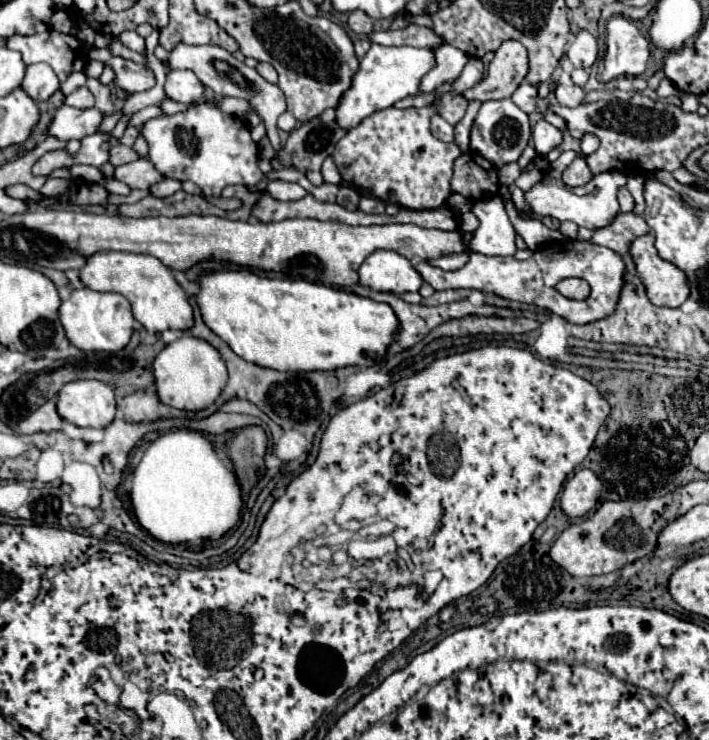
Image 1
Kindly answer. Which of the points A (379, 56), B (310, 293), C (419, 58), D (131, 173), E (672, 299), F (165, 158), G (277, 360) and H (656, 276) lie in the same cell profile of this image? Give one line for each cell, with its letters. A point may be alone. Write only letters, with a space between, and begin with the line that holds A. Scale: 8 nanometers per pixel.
A C
B G
D
E H
F

